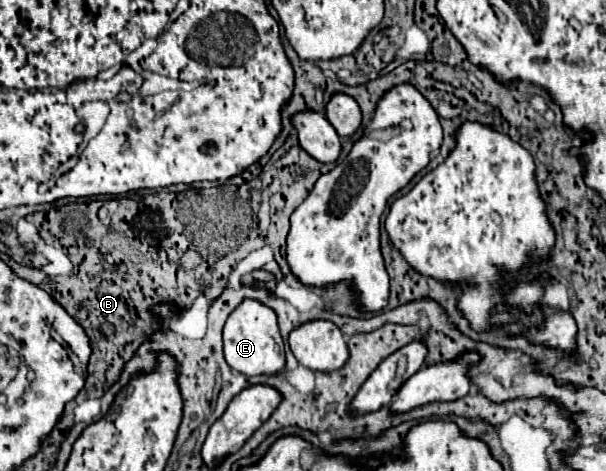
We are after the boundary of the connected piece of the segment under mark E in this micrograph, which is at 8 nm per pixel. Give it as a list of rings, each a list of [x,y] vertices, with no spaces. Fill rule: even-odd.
[[[245,300],[229,318],[223,330],[223,342],[225,342],[225,360],[227,364],[245,374],[245,376],[273,376],[279,374],[285,366],[285,350],[283,350],[283,338],[279,334],[277,316],[271,308],[257,300]]]

